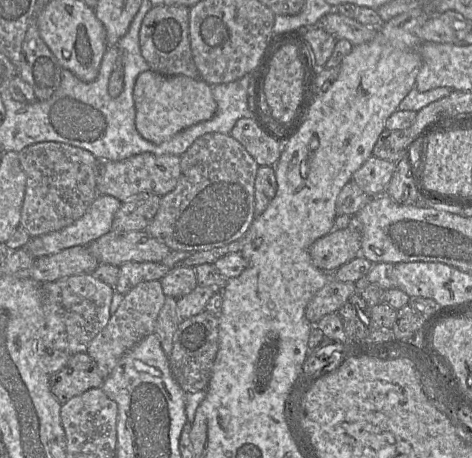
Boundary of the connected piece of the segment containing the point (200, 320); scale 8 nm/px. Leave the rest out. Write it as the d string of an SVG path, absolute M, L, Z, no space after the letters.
M203 311L197 315L183 320L178 326L173 338L173 348L168 356L172 375L185 393L207 390L214 372L216 359L220 348L220 315Z

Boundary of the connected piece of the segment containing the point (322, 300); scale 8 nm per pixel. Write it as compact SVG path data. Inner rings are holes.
M330 277L329 282L309 301L306 308L307 320L315 325L325 315L338 312L355 292L354 282L341 282Z

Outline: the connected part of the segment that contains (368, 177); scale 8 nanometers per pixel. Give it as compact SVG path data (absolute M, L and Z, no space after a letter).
M372 155L354 172L352 180L371 197L377 197L385 194L386 186L392 178L395 166L394 162Z

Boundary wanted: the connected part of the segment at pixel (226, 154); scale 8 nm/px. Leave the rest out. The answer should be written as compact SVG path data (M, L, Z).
M207 133L197 138L187 151L180 156L181 158L181 174L175 188L169 193L161 196L160 206L150 224L146 227L146 231L149 235L157 240L165 243L172 251L184 251L195 252L203 251L211 248L224 246L233 241L239 240L247 232L251 226L253 220L256 217L255 214L255 179L259 168L255 159L247 152L245 147L239 143L231 135L225 135L222 133Z

